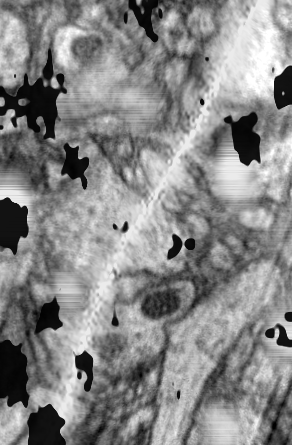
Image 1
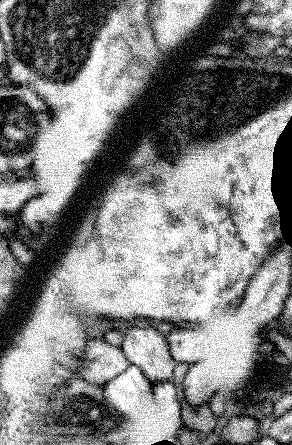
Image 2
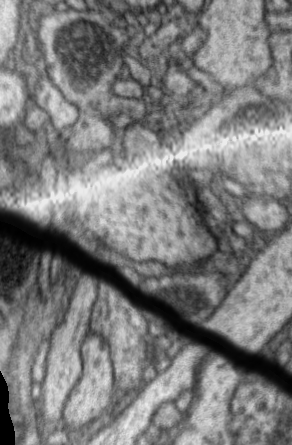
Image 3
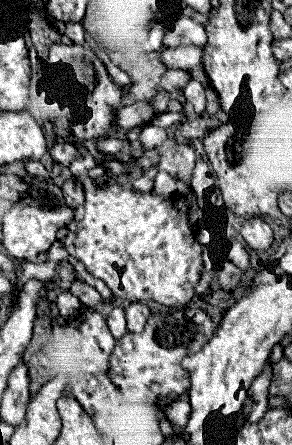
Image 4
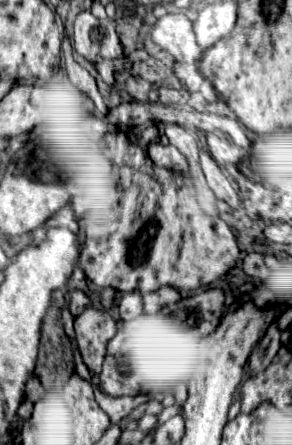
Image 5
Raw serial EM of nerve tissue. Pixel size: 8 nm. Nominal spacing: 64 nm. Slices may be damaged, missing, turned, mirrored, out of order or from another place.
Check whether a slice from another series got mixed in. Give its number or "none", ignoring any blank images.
2

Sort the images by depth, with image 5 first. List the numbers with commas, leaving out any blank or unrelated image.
5, 1, 4, 3

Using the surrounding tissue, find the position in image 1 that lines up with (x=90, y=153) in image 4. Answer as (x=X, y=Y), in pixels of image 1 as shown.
(x=89, y=129)

